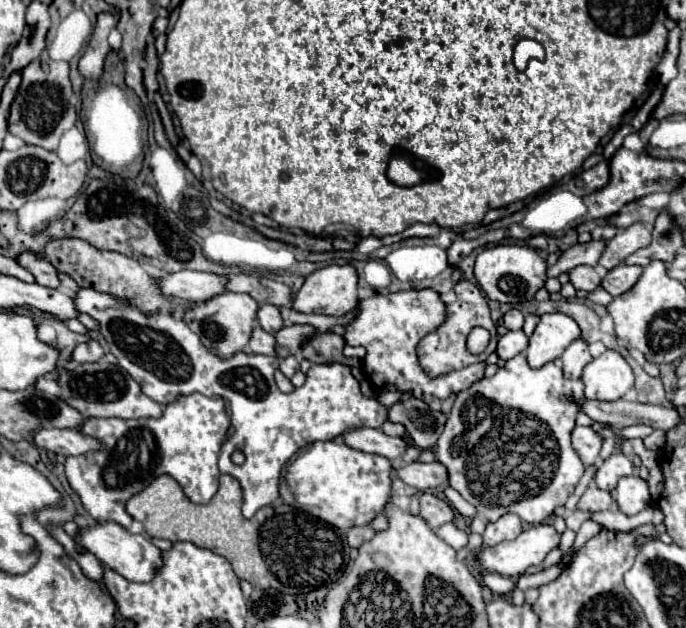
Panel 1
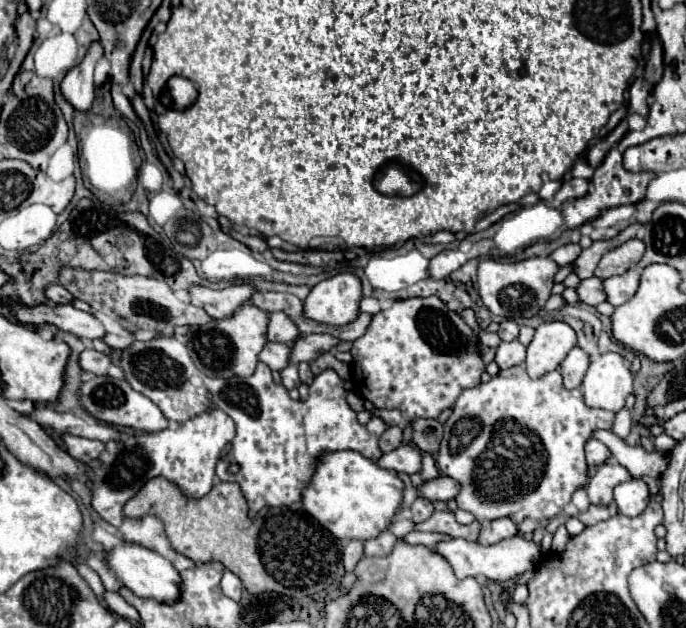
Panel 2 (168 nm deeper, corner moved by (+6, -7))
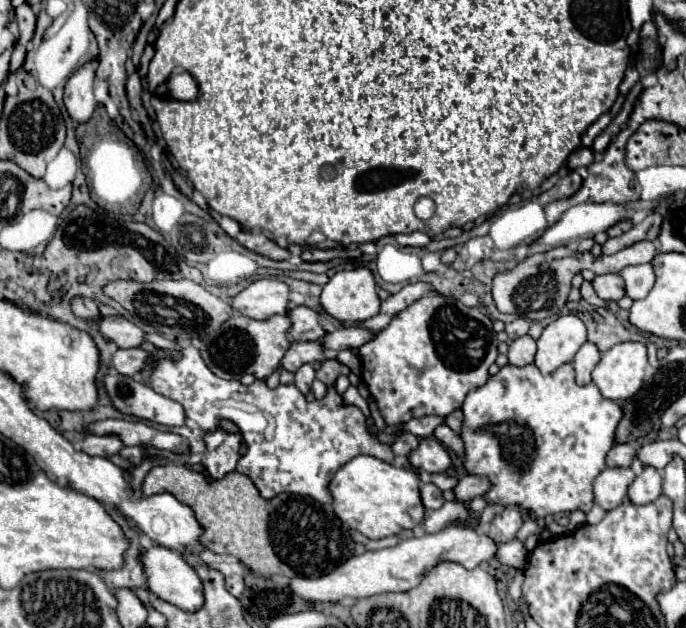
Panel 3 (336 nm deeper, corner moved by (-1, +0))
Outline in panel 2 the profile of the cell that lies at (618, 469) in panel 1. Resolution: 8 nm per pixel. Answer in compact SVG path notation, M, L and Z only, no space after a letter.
M605 463L605 465L597 467L597 473L591 477L591 481L587 485L589 501L593 505L607 507L613 501L615 485L629 481L629 479L631 479L631 475L619 463Z

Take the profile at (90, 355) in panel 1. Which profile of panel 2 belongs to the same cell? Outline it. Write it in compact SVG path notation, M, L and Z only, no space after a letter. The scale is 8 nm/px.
M85 349L81 353L81 359L79 359L83 371L91 371L95 375L107 375L107 369L111 365L111 359L99 351L93 351L93 349Z

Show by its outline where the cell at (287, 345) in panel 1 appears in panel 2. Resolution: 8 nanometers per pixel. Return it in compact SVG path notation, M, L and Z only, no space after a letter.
M301 335L293 345L291 345L291 363L301 363L301 361L313 361L321 353L327 353L335 349L341 341L333 335Z

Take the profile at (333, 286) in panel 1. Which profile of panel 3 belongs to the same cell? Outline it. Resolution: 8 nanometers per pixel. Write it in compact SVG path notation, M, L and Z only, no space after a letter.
M368 268L336 272L320 296L322 308L340 322L362 322L380 310L376 282Z

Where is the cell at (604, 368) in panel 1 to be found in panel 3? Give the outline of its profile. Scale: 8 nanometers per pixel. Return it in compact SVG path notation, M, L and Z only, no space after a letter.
M622 342L602 354L592 380L604 398L628 400L640 390L646 366L646 346L640 342Z

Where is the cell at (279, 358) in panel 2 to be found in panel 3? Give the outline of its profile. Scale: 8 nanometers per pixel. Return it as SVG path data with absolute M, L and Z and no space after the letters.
M292 342L282 358L282 368L296 372L302 364L324 360L320 342Z

